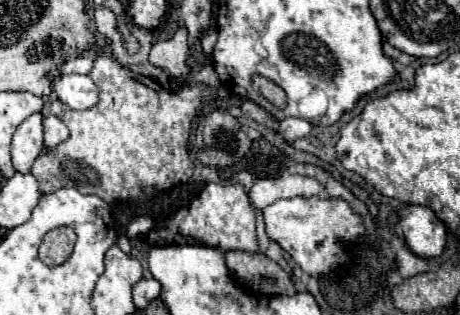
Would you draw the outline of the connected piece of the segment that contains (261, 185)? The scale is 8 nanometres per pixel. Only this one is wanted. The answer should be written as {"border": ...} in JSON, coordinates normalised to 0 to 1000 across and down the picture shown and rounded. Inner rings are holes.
{"border":[[[604,562],[604,568],[561,568],[539,606],[539,632],[548,657],[570,663],[604,632],[635,625],[691,625],[704,600],[674,562]]]}

